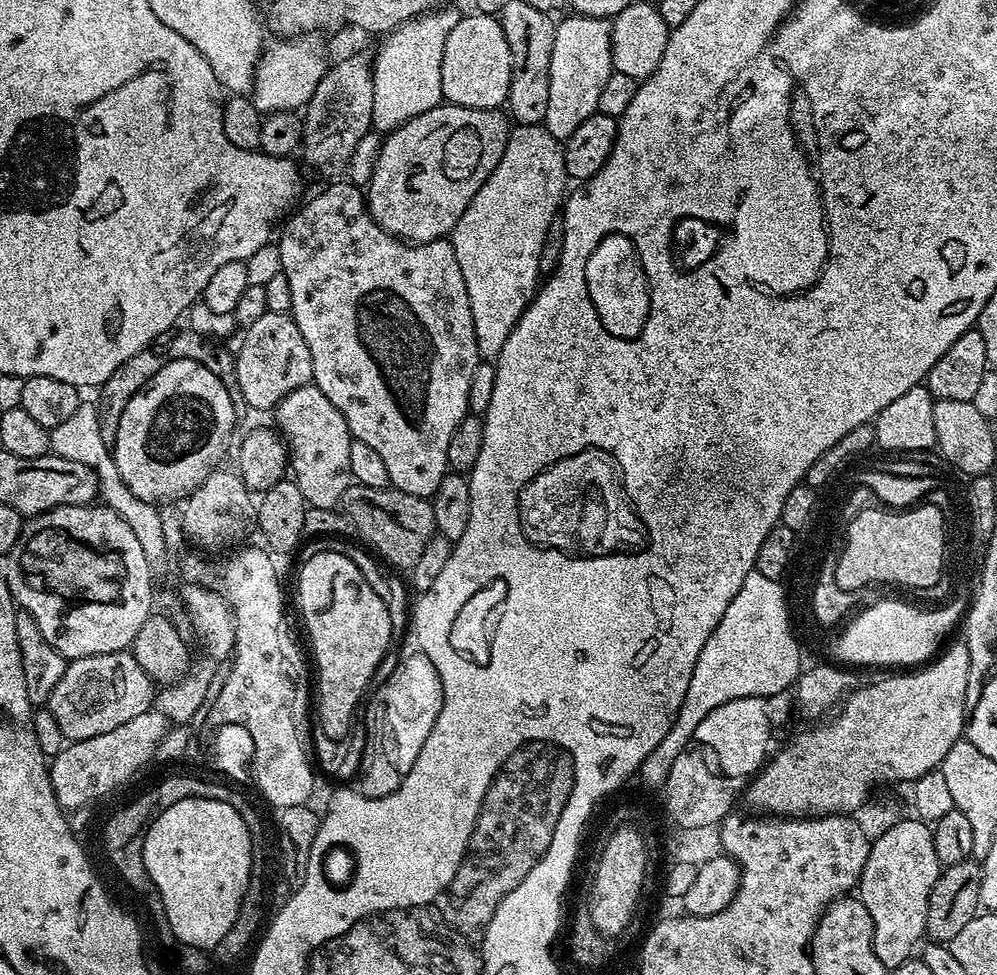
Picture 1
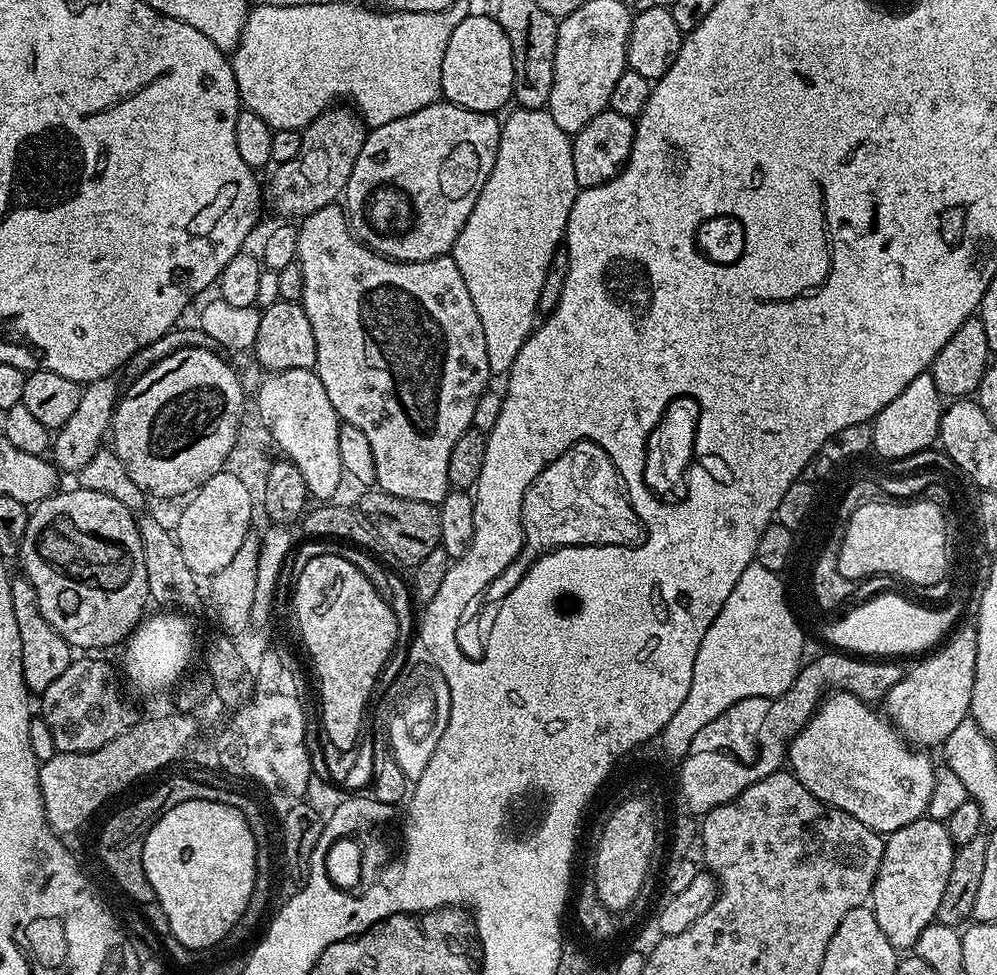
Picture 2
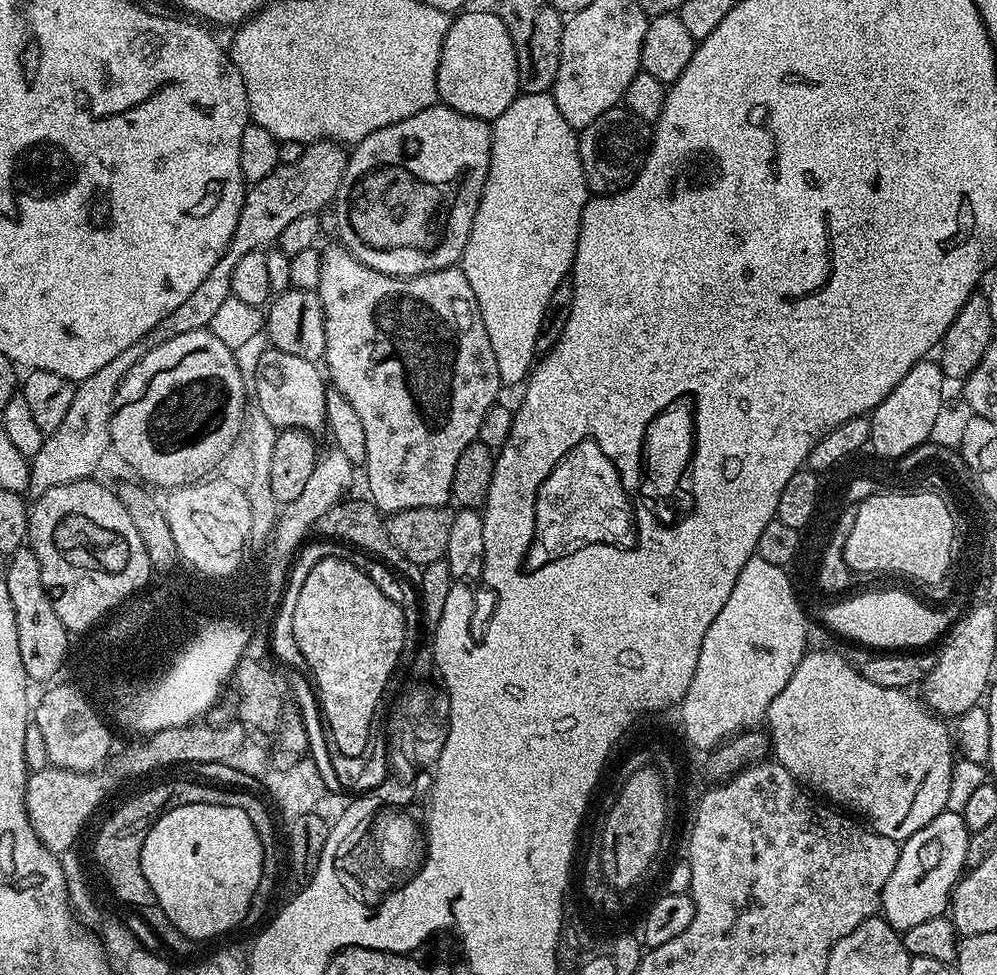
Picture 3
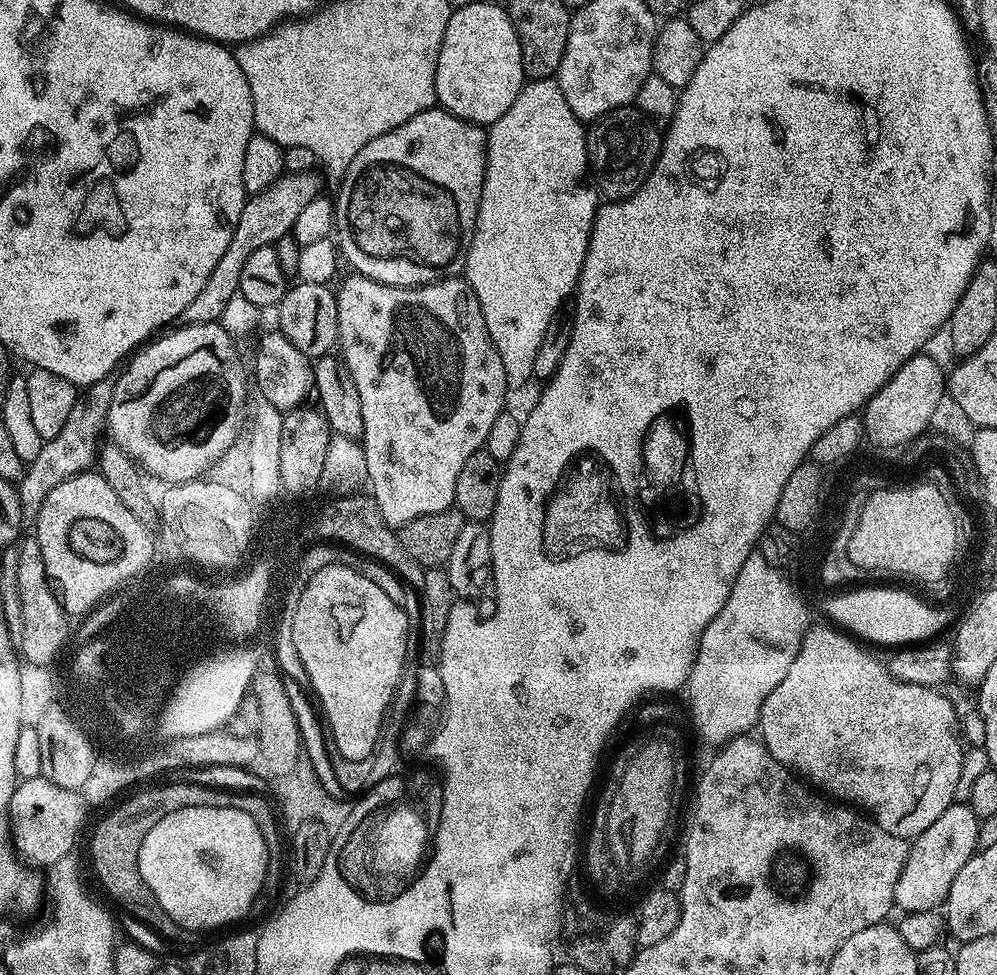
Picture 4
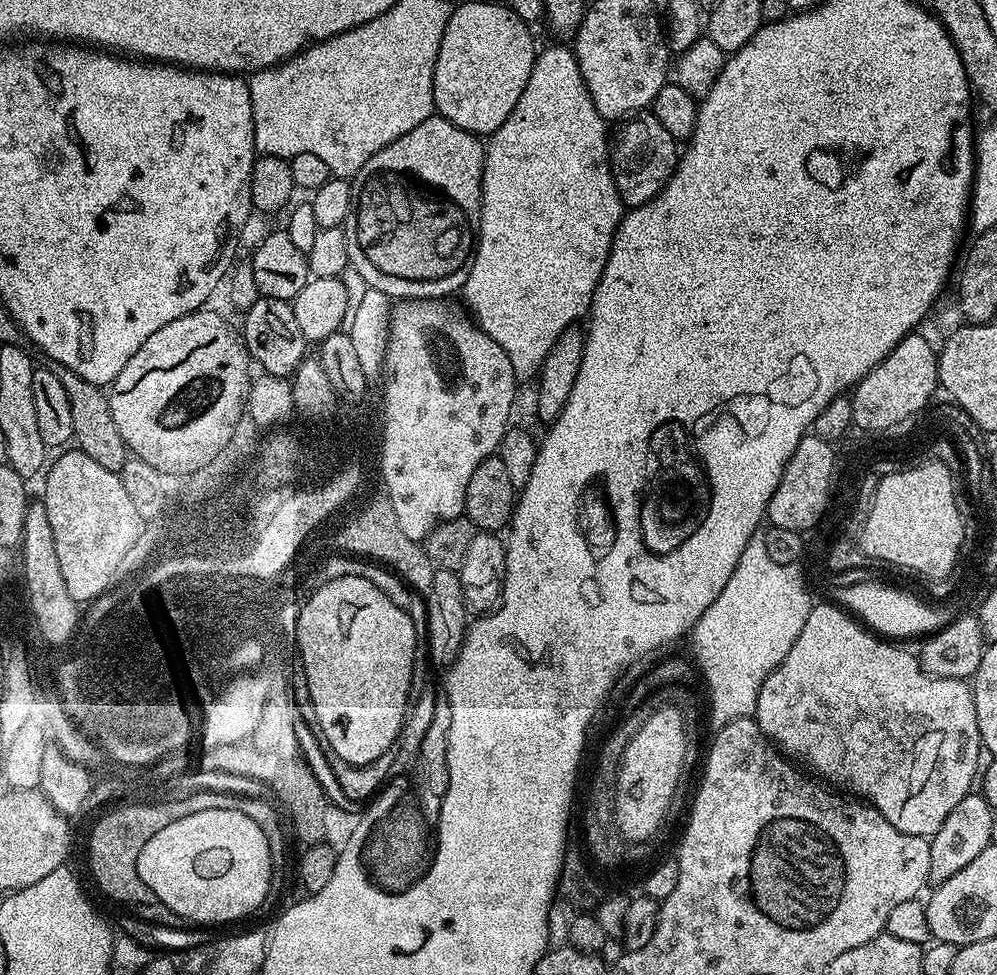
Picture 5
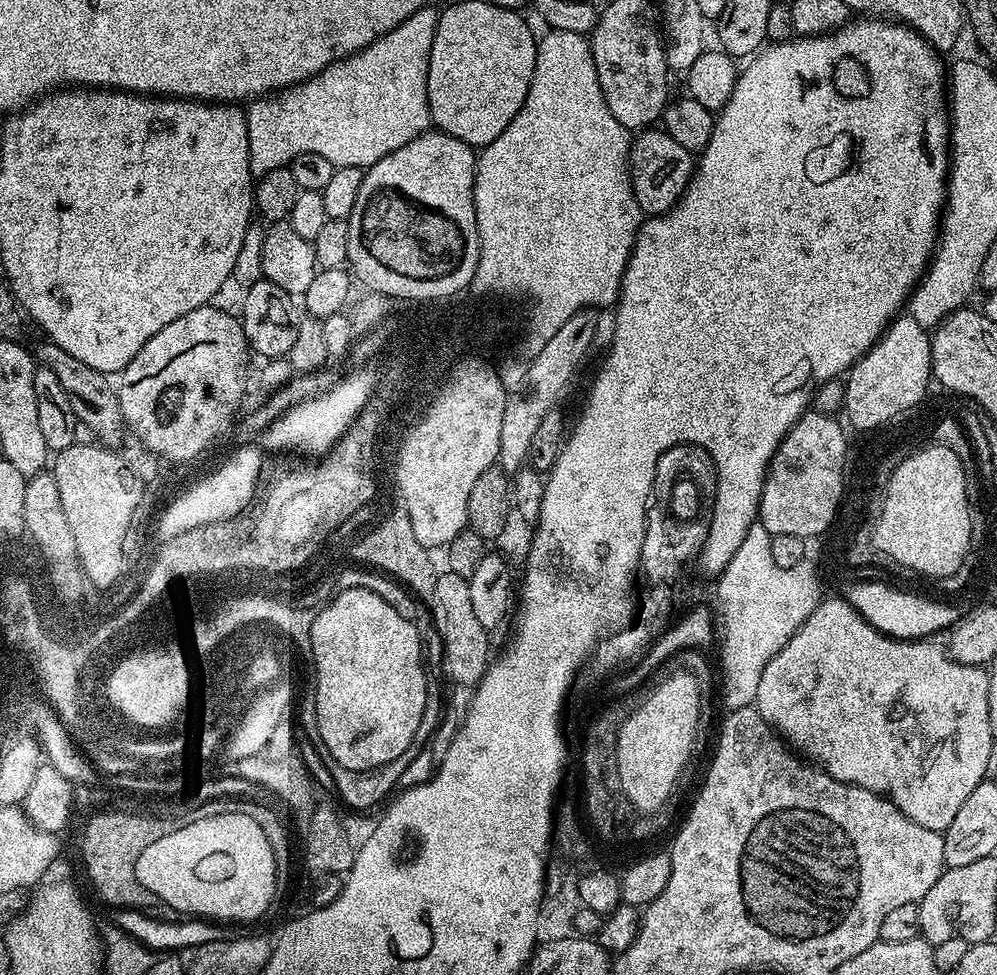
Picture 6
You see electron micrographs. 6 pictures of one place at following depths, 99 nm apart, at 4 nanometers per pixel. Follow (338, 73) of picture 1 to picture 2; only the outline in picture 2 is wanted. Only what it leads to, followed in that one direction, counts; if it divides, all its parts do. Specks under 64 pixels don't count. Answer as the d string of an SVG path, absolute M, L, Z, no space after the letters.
M333 106L318 114L318 118L300 132L302 150L298 150L298 158L275 165L276 173L266 184L267 203L268 200L272 203L280 218L303 218L314 214L314 210L322 210L322 206L337 203L343 197L354 162L358 162L358 154L362 154L365 135L366 125L359 112L351 107Z

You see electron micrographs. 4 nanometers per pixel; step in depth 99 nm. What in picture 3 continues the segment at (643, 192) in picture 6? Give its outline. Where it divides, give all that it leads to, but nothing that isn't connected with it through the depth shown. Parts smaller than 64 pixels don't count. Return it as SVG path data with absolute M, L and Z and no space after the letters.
M617 106L594 118L594 122L590 122L590 126L579 133L579 138L582 170L589 193L612 196L632 184L644 165L650 143L650 124L647 120L639 120L627 108Z

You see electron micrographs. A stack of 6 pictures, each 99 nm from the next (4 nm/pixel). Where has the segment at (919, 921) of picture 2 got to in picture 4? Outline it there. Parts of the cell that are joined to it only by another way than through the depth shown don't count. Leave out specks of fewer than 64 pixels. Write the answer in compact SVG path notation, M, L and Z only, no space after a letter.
M953 802L921 836L911 841L908 861L896 887L895 907L901 913L917 912L918 910L936 910L950 894L950 882L958 878L958 870L966 866L966 862L978 850L978 830L980 820L969 808L967 803Z

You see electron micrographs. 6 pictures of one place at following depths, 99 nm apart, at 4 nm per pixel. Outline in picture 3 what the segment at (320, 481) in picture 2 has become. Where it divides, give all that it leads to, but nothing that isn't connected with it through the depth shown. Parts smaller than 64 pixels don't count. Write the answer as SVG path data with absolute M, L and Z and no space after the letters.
M271 346L260 357L254 399L277 430L302 428L309 434L316 434L319 428L321 431L325 427L328 388L325 373L316 367L317 361L297 358Z

